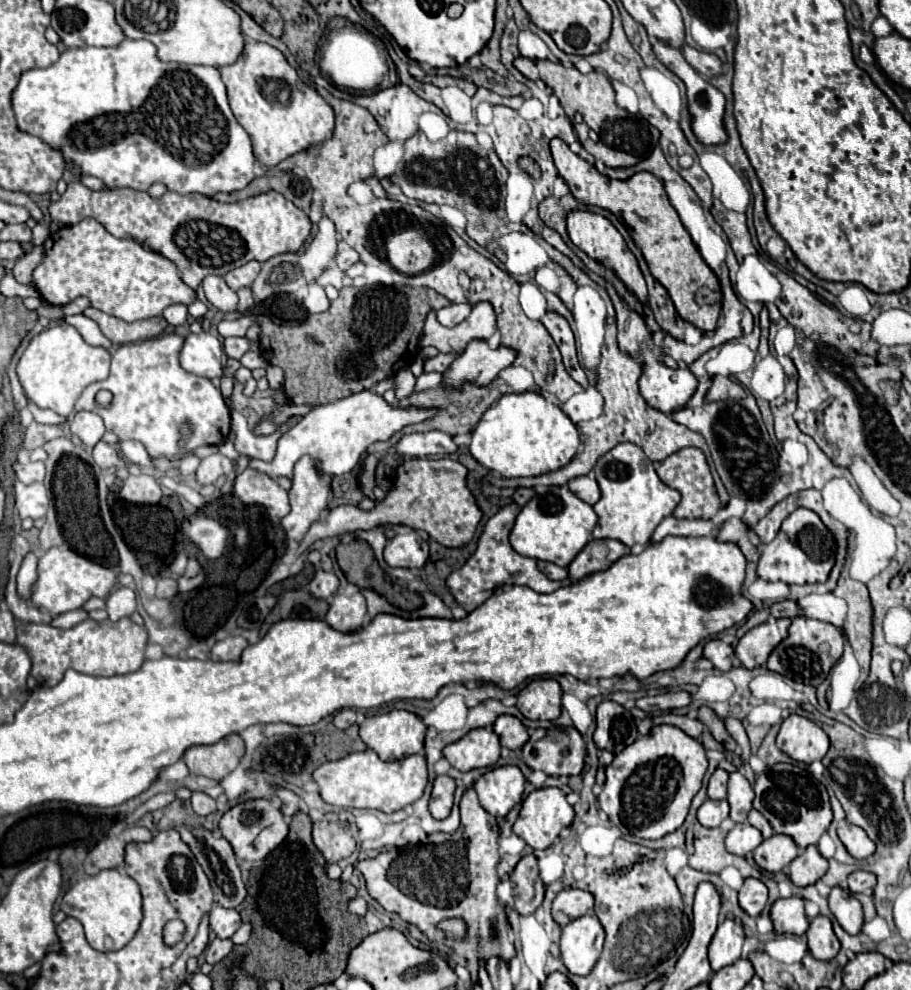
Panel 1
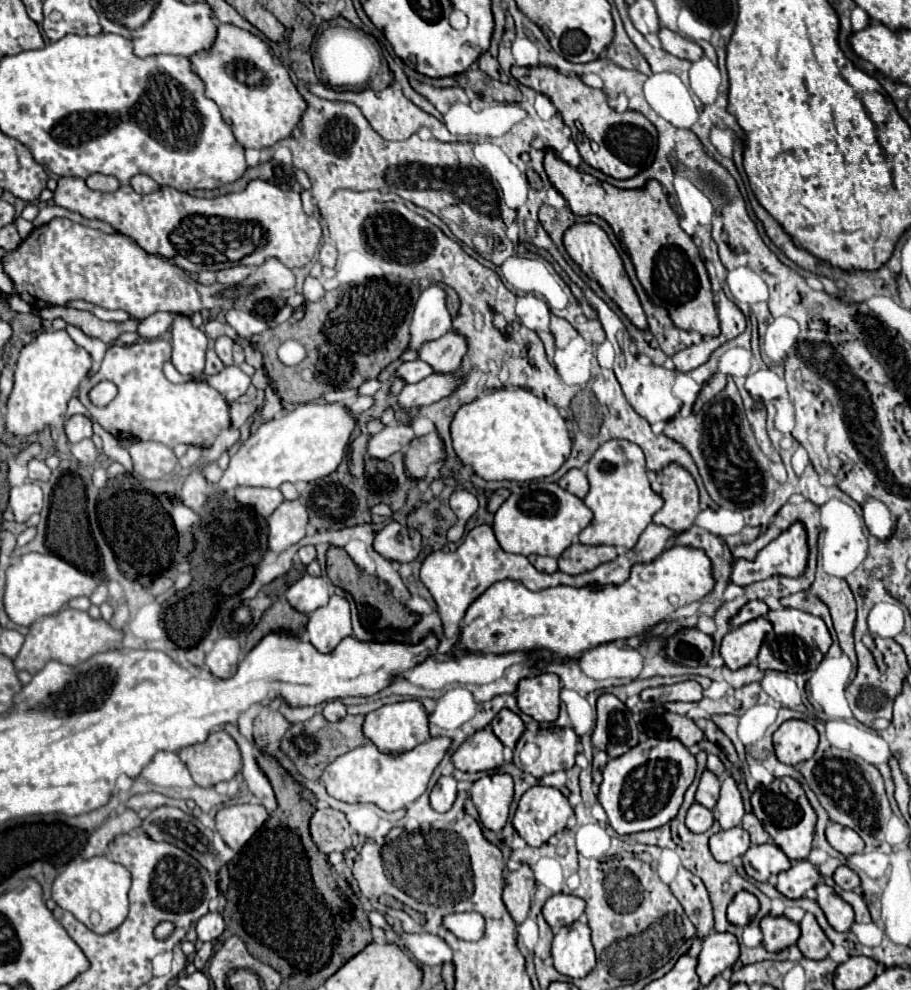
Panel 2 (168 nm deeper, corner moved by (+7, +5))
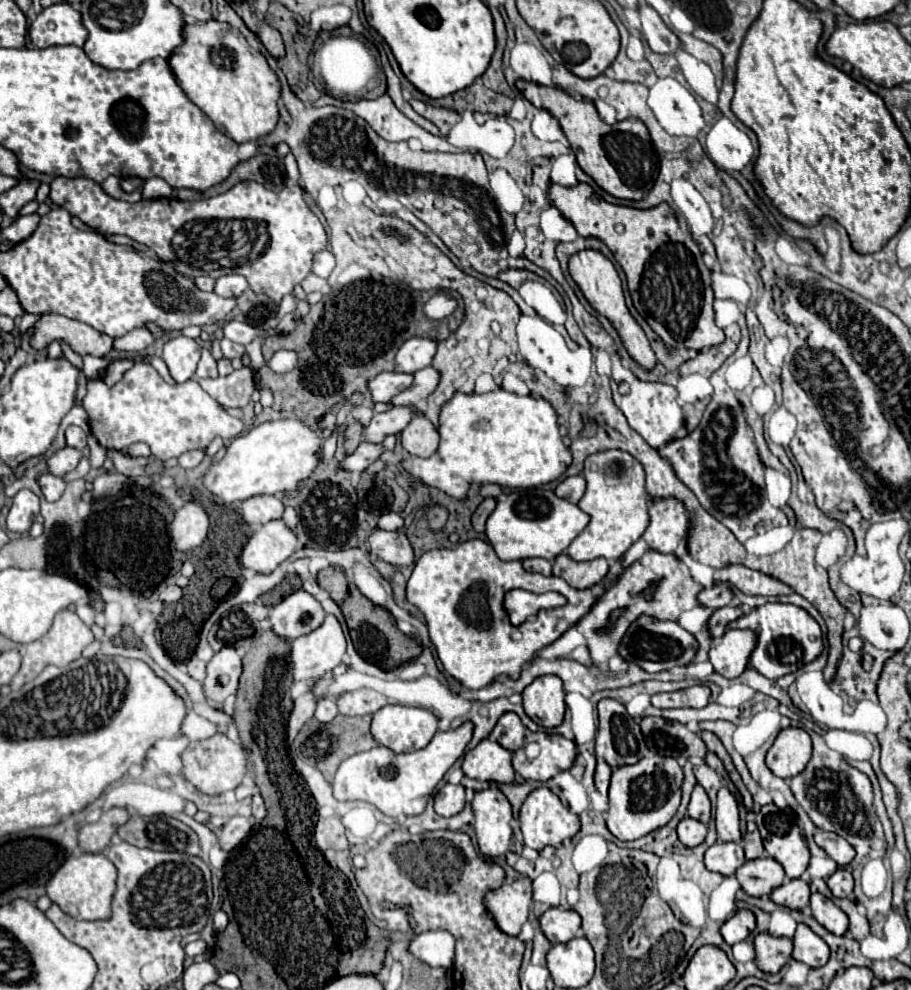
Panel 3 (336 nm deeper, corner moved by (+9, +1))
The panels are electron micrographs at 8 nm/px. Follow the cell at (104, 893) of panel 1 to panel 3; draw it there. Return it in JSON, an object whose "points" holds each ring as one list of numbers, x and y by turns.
{"points":[[81,854,79,858,69,858,55,876,47,882,47,896,69,916,77,920,109,920,113,892,117,890,117,868,103,854]]}

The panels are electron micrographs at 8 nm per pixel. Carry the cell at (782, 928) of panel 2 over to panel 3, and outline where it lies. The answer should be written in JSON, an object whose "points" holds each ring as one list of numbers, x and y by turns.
{"points":[[767,932,755,936,755,962,763,972,779,972,791,958,793,942,789,938,777,938]]}

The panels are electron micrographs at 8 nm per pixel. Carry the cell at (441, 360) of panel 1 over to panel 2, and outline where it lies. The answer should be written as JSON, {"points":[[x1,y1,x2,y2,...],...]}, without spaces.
{"points":[[419,358,413,360,413,362,401,364,399,370,395,372,395,376,401,378,401,380,405,380,407,384,415,384,415,382,419,382,419,380,431,376,431,374,433,374,431,368,427,368,427,364,423,364,423,360,419,360]]}

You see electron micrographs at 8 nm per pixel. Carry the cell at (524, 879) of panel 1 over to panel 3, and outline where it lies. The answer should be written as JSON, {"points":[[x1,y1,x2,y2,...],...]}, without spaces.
{"points":[[521,876,511,884,503,884,501,888,487,892,485,906,491,910,497,926,505,934,517,936,529,916,531,878]]}

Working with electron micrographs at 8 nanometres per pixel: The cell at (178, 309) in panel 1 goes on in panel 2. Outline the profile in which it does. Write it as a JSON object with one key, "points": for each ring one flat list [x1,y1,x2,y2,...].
{"points":[[157,312,145,320,139,322,139,328,137,328,137,334,139,338,145,338,145,340,155,340,159,338,161,334,165,334,169,330,169,326,173,324,173,318,169,312]]}

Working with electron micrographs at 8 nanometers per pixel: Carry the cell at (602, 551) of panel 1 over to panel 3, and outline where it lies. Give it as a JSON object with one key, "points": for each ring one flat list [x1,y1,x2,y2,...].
{"points":[[559,554,553,564,553,576,563,578,573,588,589,588,597,582,601,582,609,572,609,564,605,558,589,560,589,562,577,562,567,554]]}

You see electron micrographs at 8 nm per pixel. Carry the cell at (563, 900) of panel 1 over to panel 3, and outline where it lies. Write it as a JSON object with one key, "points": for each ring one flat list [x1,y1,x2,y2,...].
{"points":[[563,906,549,908,539,918,543,934,549,938,551,944,571,940,581,928,581,916,575,910,565,910]]}

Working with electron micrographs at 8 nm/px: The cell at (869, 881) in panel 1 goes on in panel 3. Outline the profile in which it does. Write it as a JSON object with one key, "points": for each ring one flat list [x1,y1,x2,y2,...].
{"points":[[839,868,833,876,829,876,827,886,831,888,833,896,847,898,847,896,851,896,851,894,853,894,853,876,851,876,851,872,849,872,849,870]]}

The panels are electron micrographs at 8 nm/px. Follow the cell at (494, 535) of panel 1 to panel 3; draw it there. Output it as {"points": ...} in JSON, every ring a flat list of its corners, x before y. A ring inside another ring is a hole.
{"points":[[479,538,467,540,451,550,439,548,425,552,415,562,413,574,407,582,407,600,423,612,429,626,429,638,437,648,443,668,465,688,473,690,491,684,499,676,519,678,519,672,533,660,533,654,539,648,557,640,595,604,591,588,577,590,563,578,527,572,519,560,503,562,497,558,493,546],[513,588,529,592,561,592,569,598,569,612,537,614,521,626,511,626,503,612,503,594]]}

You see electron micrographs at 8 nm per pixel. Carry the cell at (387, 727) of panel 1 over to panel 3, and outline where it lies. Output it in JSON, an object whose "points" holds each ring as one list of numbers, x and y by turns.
{"points":[[383,706,373,714,371,732,377,744,393,752,425,748,437,732,437,718,427,708]]}

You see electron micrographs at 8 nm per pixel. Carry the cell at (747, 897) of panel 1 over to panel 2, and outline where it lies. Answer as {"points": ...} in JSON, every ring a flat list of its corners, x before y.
{"points":[[739,892,727,908,727,920,735,926,747,926,759,912,759,900,749,892]]}

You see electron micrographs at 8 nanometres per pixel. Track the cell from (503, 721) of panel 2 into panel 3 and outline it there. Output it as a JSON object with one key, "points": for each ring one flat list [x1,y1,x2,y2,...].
{"points":[[507,712,499,718,497,726,491,732,493,740,497,740,503,748,507,748,509,752,515,752,517,748,523,746,523,738,525,738,525,726,521,724,519,716,513,712]]}

